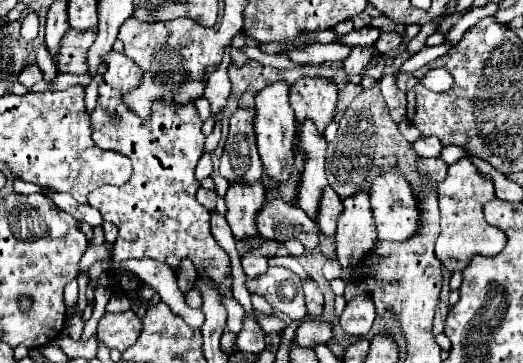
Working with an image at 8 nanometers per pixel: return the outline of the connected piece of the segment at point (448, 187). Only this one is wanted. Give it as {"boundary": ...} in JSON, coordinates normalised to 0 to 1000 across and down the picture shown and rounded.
{"boundary":[[[895,433],[864,449],[857,482],[837,504],[837,570],[841,570],[841,647],[830,675],[834,713],[860,747],[887,747],[906,702],[945,708],[967,675],[964,636],[929,614],[922,592],[925,559],[945,548],[945,504],[933,482],[922,482]]]}

